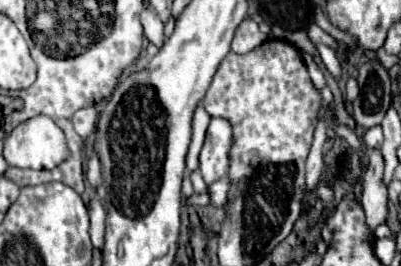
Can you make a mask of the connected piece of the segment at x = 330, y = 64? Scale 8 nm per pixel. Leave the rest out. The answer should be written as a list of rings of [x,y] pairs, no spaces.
[[[319,44],[317,50],[319,50],[319,54],[321,54],[321,58],[323,58],[325,66],[327,66],[327,70],[331,72],[331,76],[333,76],[335,80],[339,80],[339,78],[341,78],[341,64],[339,64],[339,58],[337,58],[335,50],[331,50],[331,48],[325,46],[325,44]]]

